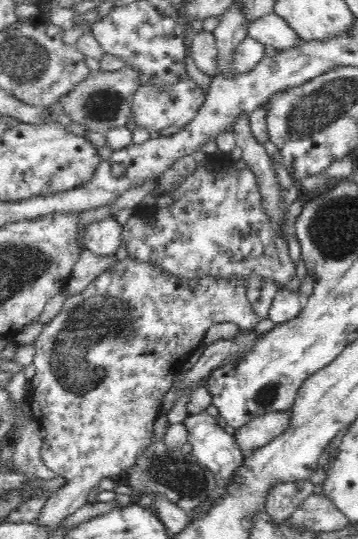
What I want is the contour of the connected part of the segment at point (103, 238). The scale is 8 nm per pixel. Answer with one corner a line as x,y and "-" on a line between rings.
110,216
86,227
83,244
86,250
98,256
116,255
121,235
121,225

